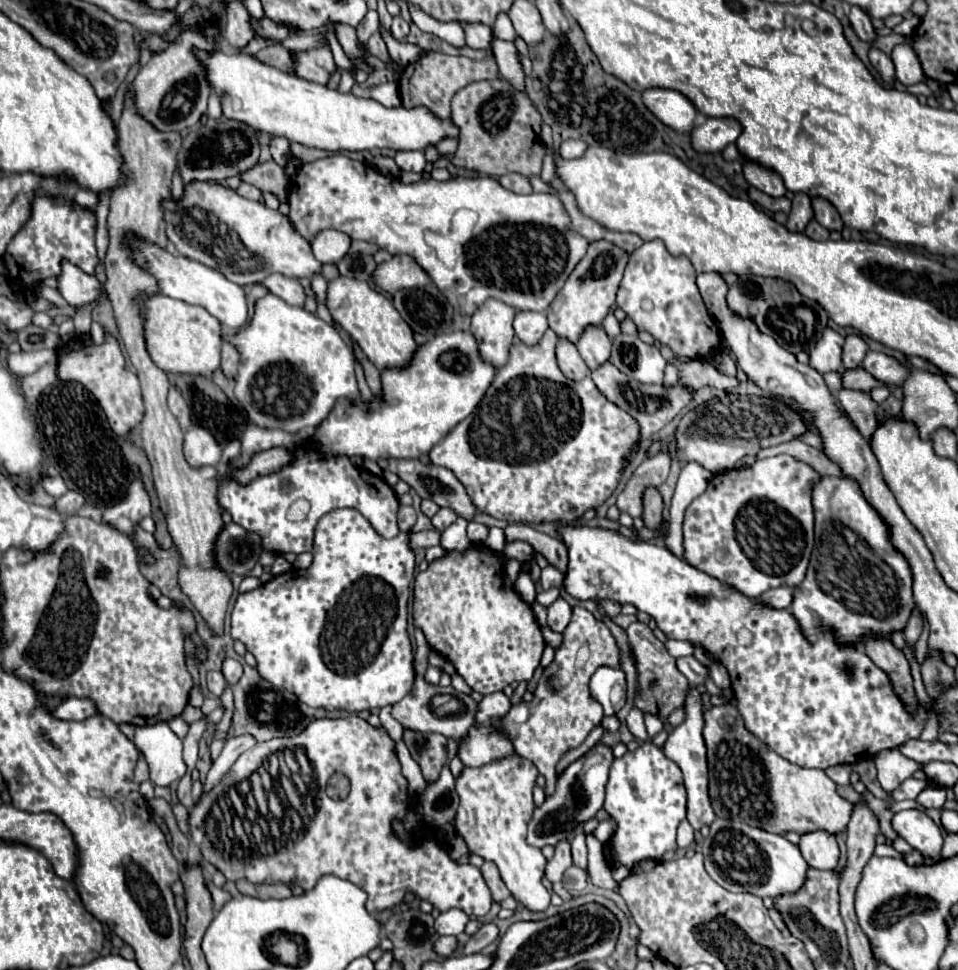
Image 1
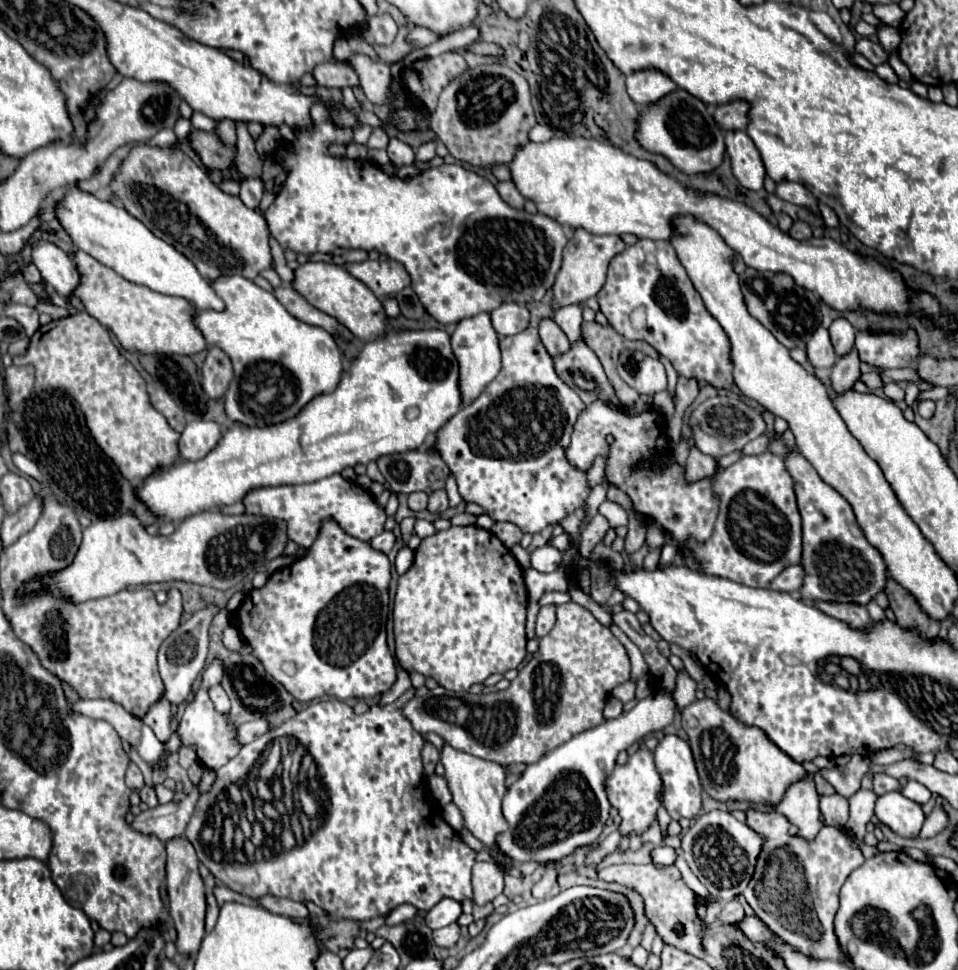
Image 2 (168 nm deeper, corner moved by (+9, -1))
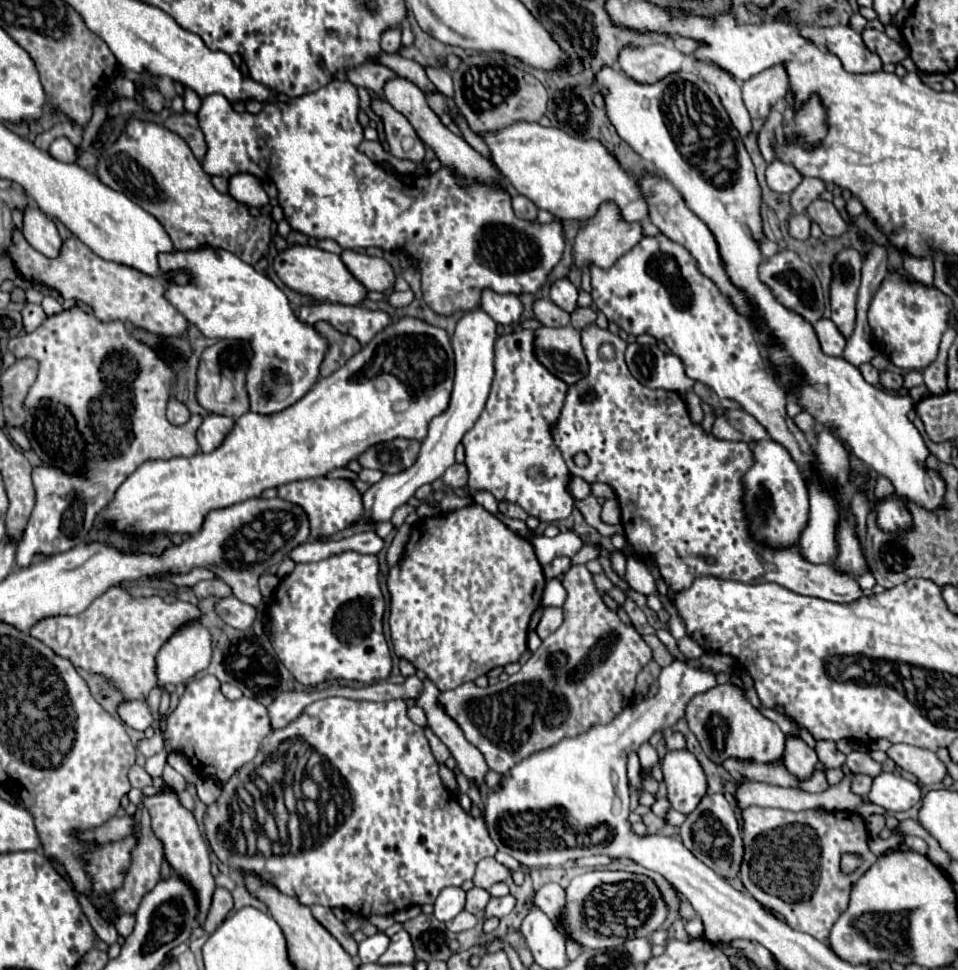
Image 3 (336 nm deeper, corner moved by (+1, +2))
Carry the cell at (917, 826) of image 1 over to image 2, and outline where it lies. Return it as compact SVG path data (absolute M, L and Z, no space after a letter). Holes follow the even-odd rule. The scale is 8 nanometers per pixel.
M898 790L878 796L874 814L878 816L880 822L890 826L896 834L908 836L908 838L918 836L924 824L924 812L920 804L912 802Z

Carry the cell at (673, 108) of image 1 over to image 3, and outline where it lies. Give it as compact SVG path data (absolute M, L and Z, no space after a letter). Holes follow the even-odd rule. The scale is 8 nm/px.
M660 43L648 45L644 49L622 49L618 63L624 73L628 73L628 77L646 85L668 77L668 73L695 69L692 56L680 53L672 45Z

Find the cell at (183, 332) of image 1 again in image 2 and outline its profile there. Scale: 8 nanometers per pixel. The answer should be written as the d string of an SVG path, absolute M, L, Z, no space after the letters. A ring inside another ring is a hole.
M82 250L74 252L74 264L80 274L80 282L72 294L80 298L90 316L116 334L126 350L142 354L192 356L206 348L204 336L200 336L200 330L194 326L194 306L188 300L178 296L164 296L146 286L128 282L112 268L100 264Z

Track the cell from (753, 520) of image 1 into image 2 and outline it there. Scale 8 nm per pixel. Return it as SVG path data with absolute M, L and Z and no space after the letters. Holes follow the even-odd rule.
M772 452L744 456L716 476L714 492L720 496L720 514L712 538L702 544L688 542L706 574L766 588L788 564L800 562L802 520L782 456Z

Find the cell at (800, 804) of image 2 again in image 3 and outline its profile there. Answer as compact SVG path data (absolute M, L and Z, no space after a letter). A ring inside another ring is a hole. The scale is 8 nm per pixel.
M788 739L786 741L786 753L784 753L784 765L786 769L798 779L808 781L812 773L816 771L818 757L816 751L810 749L802 739Z

